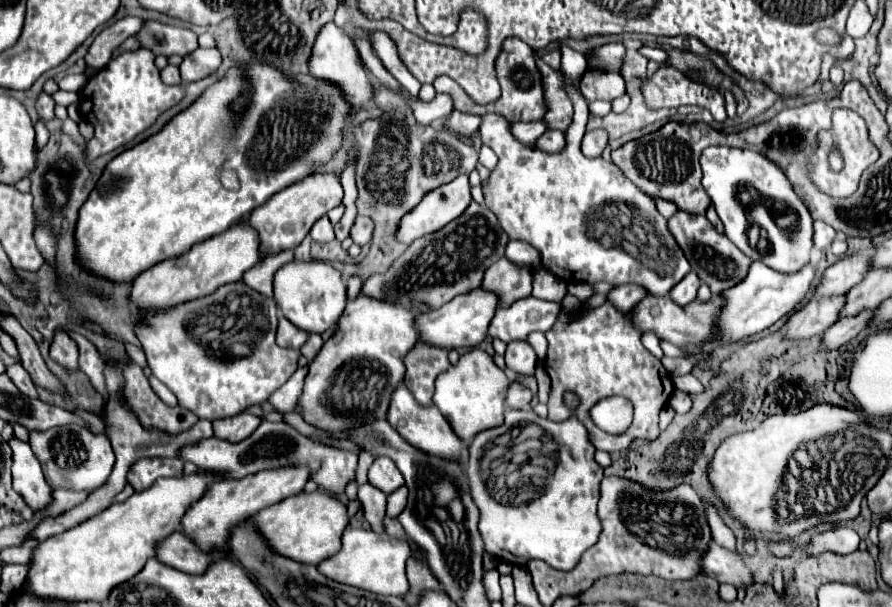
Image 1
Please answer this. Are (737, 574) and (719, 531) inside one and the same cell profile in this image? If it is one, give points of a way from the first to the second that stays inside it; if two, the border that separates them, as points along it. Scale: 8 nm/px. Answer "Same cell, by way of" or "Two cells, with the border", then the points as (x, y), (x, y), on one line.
Two cells, with the border (712, 541), (715, 541), (719, 546), (722, 546), (723, 548), (732, 551), (739, 550)

